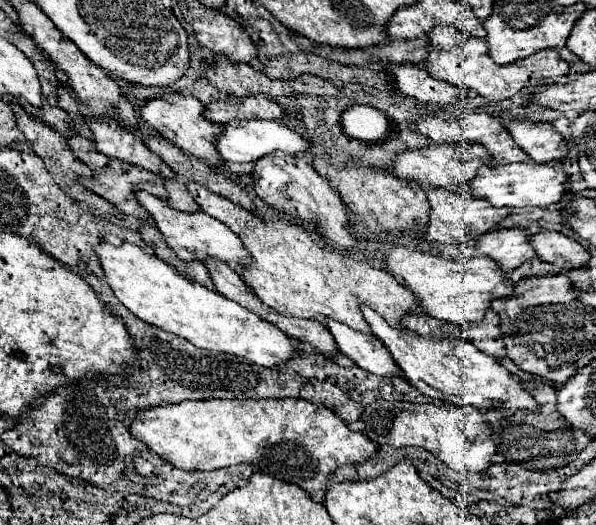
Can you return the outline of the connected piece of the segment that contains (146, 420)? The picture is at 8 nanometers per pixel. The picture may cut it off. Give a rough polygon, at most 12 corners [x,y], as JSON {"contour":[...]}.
{"contour":[[207,399],[131,425],[171,465],[249,463],[323,503],[377,445],[305,399]]}

